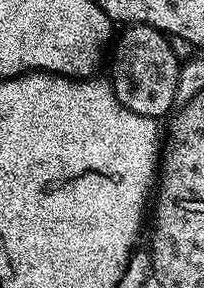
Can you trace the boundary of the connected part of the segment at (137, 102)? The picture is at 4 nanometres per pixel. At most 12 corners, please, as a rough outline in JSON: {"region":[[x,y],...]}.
{"region":[[162,30],[113,42],[110,84],[129,112],[162,119],[179,58]]}

